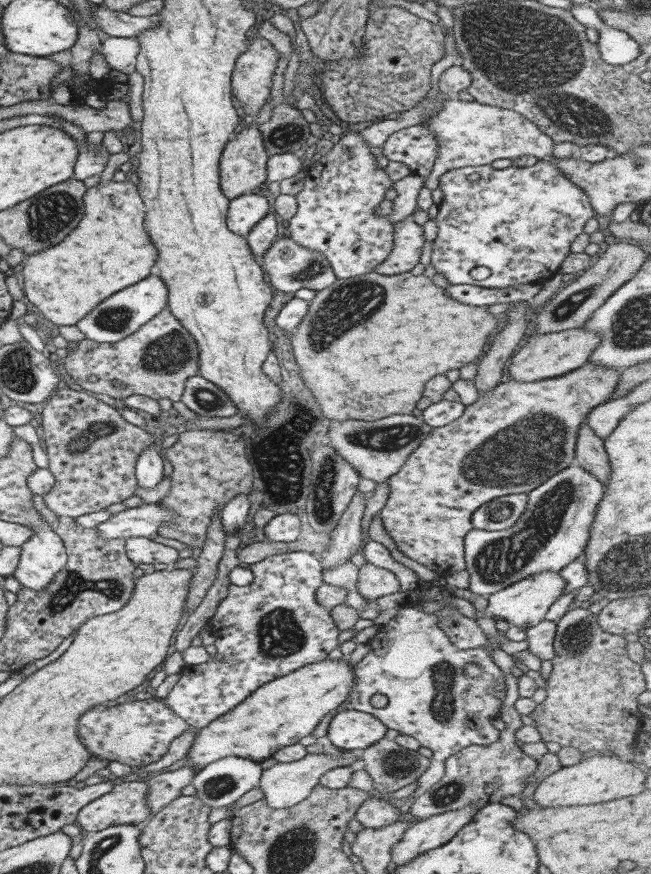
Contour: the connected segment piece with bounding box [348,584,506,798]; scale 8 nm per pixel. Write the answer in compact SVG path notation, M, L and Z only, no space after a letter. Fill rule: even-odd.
M423 584L411 593L409 600L400 607L400 614L387 625L380 627L369 640L370 652L360 662L353 665L352 672L356 675L356 679L354 679L354 687L348 699L352 710L372 714L388 729L397 730L398 734L408 735L416 739L422 747L432 751L429 767L415 780L416 783L418 782L418 788L413 792L415 798L424 794L442 778L445 773L446 759L456 752L472 745L492 745L500 739L501 732L492 725L492 721L500 716L501 706L506 698L504 672L491 657L491 654L500 647L488 639L487 646L483 648L461 649L454 646L447 633L437 625L437 620L441 616L437 616L436 612L426 613L418 609L420 603L426 601L423 600L423 594L421 594L426 586L429 587ZM467 664L481 666L482 674L478 678L470 678L462 672ZM375 694L386 696L388 705L384 708L374 708L370 699Z

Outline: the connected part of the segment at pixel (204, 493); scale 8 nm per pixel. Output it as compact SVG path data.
M191 429L179 432L174 445L165 449L172 464L171 487L158 503L173 512L173 519L159 528L159 534L186 544L184 558L192 548L203 548L213 516L237 494L250 494L253 482L252 463L247 457L246 443L241 435L230 431Z

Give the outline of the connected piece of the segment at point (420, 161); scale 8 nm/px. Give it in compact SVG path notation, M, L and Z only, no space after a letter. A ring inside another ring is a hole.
M425 123L403 128L385 139L382 156L403 162L423 180L430 174L436 160L437 140Z

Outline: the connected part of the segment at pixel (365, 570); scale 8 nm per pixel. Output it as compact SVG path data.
M367 562L359 568L357 591L360 591L369 604L373 604L380 596L400 591L400 582L390 570Z

